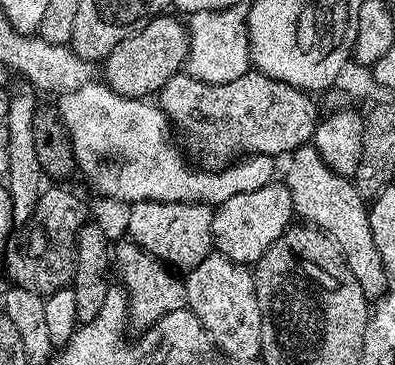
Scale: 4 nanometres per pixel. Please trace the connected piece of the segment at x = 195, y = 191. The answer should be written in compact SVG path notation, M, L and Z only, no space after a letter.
M90 81L85 83L81 88L74 91L67 91L57 99L58 103L55 104L55 110L60 118L61 126L69 135L69 143L73 146L73 157L75 160L75 167L78 172L81 171L89 178L89 183L101 195L106 195L109 199L118 199L119 202L125 203L124 205L132 205L139 201L159 201L160 203L208 203L216 205L227 201L227 197L231 197L235 193L251 193L251 189L263 189L263 185L274 182L275 175L273 175L273 163L275 163L274 156L271 155L246 155L238 158L236 161L230 162L222 171L192 171L191 168L185 164L185 159L181 156L181 151L175 144L169 140L169 131L171 132L171 124L169 119L156 102L150 101L148 98L144 99L128 99L119 93L115 93L101 81Z

